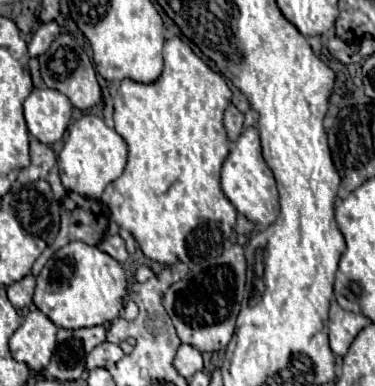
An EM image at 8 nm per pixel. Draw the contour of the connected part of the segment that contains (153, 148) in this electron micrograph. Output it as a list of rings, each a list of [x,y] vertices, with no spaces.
[[[176,37],[164,45],[164,71],[156,83],[142,85],[130,79],[120,83],[114,97],[114,127],[128,145],[128,165],[124,173],[106,187],[102,203],[108,207],[110,219],[116,221],[120,229],[130,231],[142,253],[156,263],[196,263],[212,253],[220,253],[224,241],[232,235],[237,211],[220,189],[220,167],[230,145],[222,115],[230,99],[232,91],[226,81],[210,71],[210,67]]]

